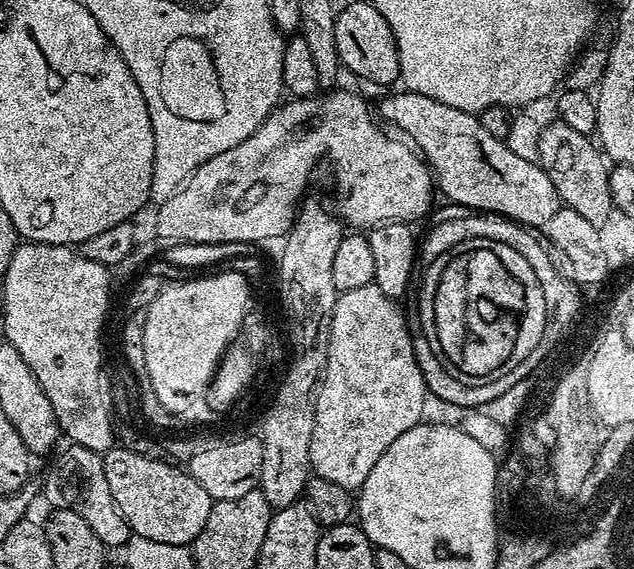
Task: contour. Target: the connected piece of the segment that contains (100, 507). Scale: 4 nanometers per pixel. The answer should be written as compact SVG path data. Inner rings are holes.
M74 445L65 447L50 460L52 461L51 468L43 479L43 495L47 498L48 508L73 509L73 513L77 513L77 517L83 518L89 524L89 529L97 533L104 548L126 548L133 532L131 526L125 521L125 517L117 509L113 501L113 493L109 493L109 481L105 481L103 455L84 447Z

